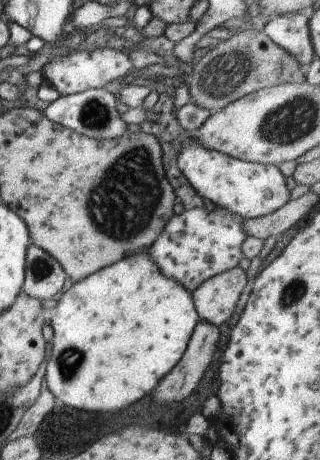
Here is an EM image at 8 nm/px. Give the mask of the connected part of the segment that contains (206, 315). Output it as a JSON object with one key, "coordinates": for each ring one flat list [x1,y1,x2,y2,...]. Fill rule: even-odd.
{"coordinates":[[237,265,199,283,195,291,191,291,198,321,221,327,221,323,231,317,245,282,245,272]]}

